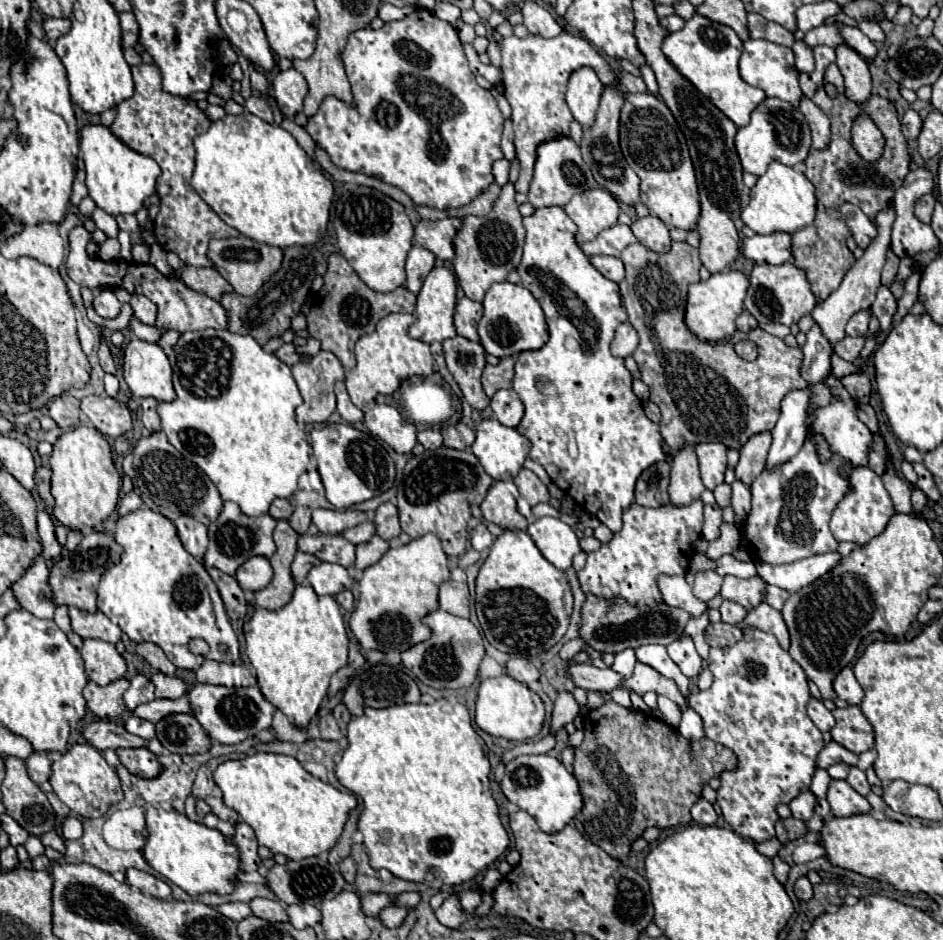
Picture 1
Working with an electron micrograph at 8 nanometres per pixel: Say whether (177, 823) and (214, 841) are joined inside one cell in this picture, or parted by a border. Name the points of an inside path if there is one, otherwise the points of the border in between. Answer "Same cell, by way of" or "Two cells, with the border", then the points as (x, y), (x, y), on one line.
Same cell, by way of (206, 834)

